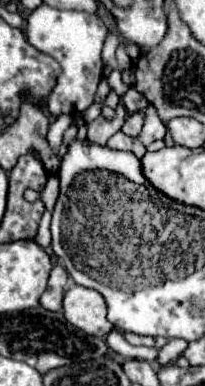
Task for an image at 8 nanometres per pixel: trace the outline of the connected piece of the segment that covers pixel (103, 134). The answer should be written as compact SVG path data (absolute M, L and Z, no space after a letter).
M118 105L116 117L112 121L106 121L104 117L98 117L96 121L92 121L88 125L88 137L86 139L90 139L90 143L98 143L100 147L104 147L108 137L114 135L116 131L120 131L120 127L124 123L124 117L126 117L126 109L124 109L124 105Z

